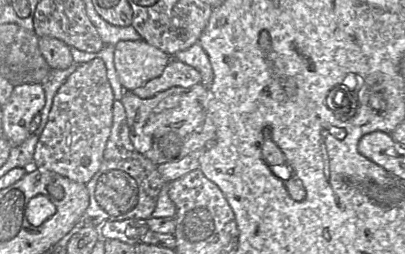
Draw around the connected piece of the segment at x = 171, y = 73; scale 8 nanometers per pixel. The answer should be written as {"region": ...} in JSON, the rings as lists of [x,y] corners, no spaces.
{"region":[[[172,58],[159,77],[129,91],[145,99],[171,87],[192,87],[201,83],[201,78],[201,74],[197,69]]]}

